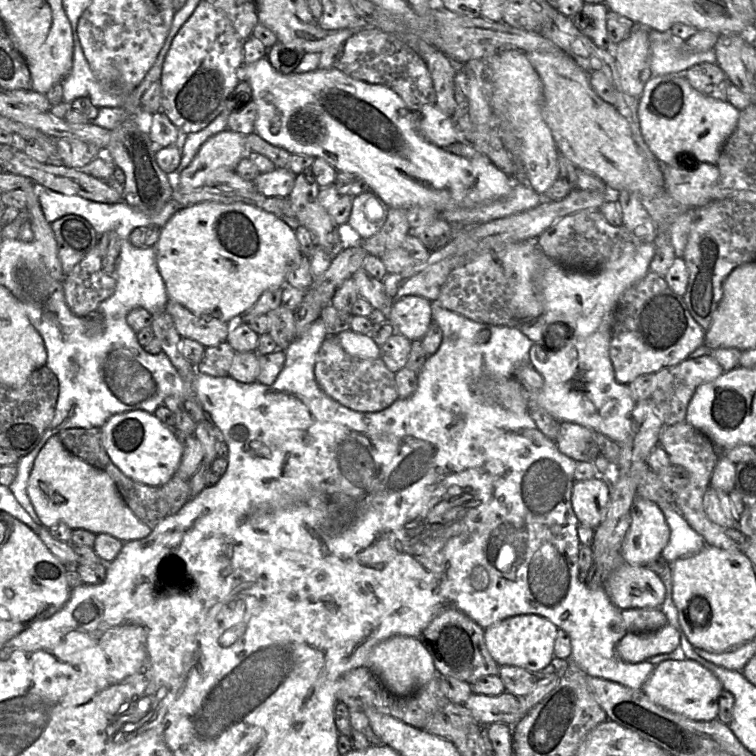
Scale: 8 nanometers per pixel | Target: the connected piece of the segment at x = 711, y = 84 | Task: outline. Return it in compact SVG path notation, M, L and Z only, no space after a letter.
M703 63L688 69L684 76L689 84L702 95L727 101L731 81L717 63Z

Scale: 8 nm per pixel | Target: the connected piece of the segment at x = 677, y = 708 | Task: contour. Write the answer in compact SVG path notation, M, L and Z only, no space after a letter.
M693 659L668 660L658 663L641 690L655 704L694 721L717 719L718 698L724 690L717 676Z

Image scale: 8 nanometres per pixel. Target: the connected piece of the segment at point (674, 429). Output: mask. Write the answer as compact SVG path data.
M683 421L664 426L660 434L660 445L666 451L671 465L684 467L688 471L688 483L675 492L672 491L675 508L708 545L745 552L747 537L738 528L723 527L711 521L704 508L704 495L711 486L711 478L718 462L718 454L711 439L698 428Z

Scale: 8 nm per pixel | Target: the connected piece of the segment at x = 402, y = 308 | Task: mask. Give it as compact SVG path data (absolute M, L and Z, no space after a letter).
M406 296L393 303L388 322L395 333L410 341L421 340L432 322L432 303L423 297Z

